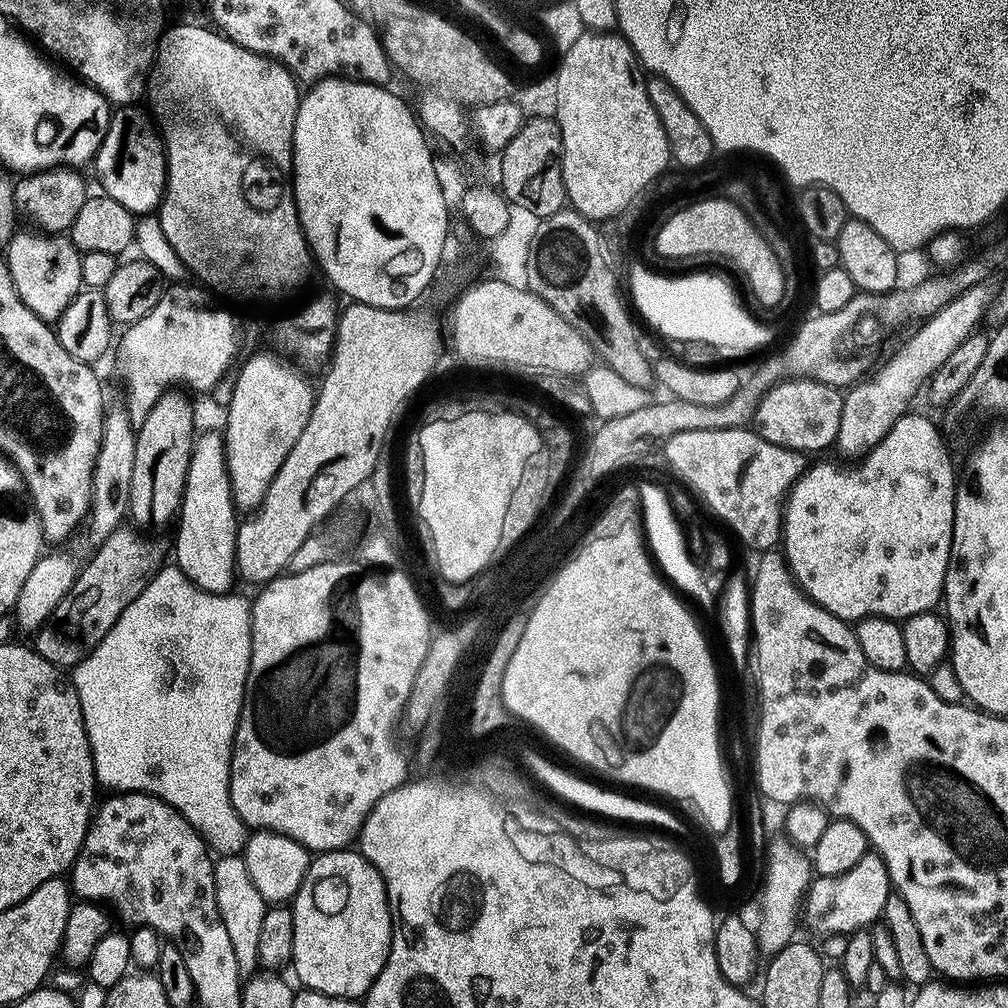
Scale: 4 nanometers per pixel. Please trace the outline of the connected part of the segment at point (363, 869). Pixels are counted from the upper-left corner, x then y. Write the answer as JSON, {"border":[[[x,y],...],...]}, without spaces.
{"border":[[[337,850],[334,852],[319,853],[319,855],[313,859],[312,864],[306,870],[306,878],[302,878],[302,886],[296,891],[296,895],[292,897],[290,901],[290,907],[292,909],[292,913],[294,914],[294,950],[292,951],[292,962],[290,968],[291,971],[296,971],[297,978],[300,979],[302,983],[304,983],[301,985],[303,985],[303,987],[309,992],[321,992],[327,996],[337,996],[343,1000],[356,1000],[357,998],[363,998],[367,996],[370,986],[378,978],[378,974],[382,970],[382,966],[388,960],[388,948],[392,945],[392,908],[388,905],[388,891],[386,890],[384,879],[382,878],[380,871],[378,871],[378,869],[376,869],[363,854],[356,850]]]}

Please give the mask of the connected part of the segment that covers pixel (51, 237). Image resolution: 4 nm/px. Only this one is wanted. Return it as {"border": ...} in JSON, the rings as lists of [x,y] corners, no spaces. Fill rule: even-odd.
{"border":[[[36,230],[27,231],[17,231],[14,239],[6,245],[6,252],[8,252],[6,259],[10,278],[18,290],[18,298],[22,298],[22,302],[26,302],[29,310],[38,314],[38,318],[54,322],[62,314],[62,310],[66,310],[66,306],[70,306],[72,299],[80,292],[82,287],[82,262],[80,257],[82,254],[73,246],[67,235],[41,234]]]}

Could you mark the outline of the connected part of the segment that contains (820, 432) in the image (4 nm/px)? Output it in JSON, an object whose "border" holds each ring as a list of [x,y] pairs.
{"border":[[[789,378],[782,380],[776,384],[773,388],[768,389],[765,392],[764,397],[760,400],[760,405],[756,407],[756,415],[754,417],[754,428],[755,431],[759,432],[760,435],[764,436],[770,442],[774,442],[778,446],[783,448],[793,448],[795,452],[802,452],[805,454],[811,454],[811,452],[820,452],[823,448],[832,448],[836,442],[836,435],[838,434],[838,422],[842,422],[842,402],[844,401],[841,389],[832,388],[828,384],[823,384],[817,380],[806,380],[803,378]]]}

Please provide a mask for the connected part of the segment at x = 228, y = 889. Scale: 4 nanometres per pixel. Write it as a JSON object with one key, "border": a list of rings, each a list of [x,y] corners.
{"border":[[[243,855],[220,856],[213,863],[212,873],[214,874],[214,898],[218,898],[218,914],[222,914],[226,934],[230,934],[230,943],[234,945],[234,958],[238,958],[238,970],[241,977],[251,977],[258,968],[258,937],[266,907],[264,899],[262,894],[258,894],[254,882],[250,880]]]}

